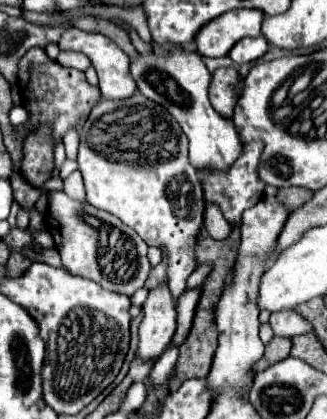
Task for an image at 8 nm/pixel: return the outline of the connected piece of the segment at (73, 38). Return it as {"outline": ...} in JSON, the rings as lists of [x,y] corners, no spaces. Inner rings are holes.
{"outline":[[[70,28],[62,34],[60,42],[58,42],[60,50],[78,50],[84,52],[92,66],[98,72],[98,80],[100,80],[100,92],[102,98],[106,100],[124,100],[130,98],[138,92],[138,86],[134,86],[134,78],[130,74],[130,58],[118,48],[116,42],[110,42],[110,38],[106,38],[104,34],[94,34],[94,32],[82,32],[78,28]]]}

